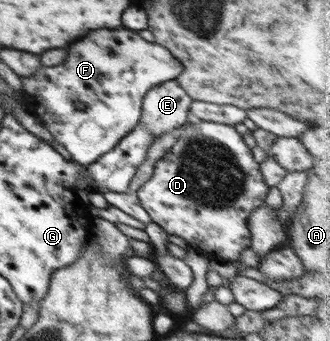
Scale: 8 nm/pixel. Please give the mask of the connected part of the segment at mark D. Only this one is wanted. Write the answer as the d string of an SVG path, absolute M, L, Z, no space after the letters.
M193 119L185 125L173 147L155 162L152 177L136 193L152 221L169 235L182 237L190 249L196 249L209 260L233 263L251 245L249 214L264 203L269 188L264 182L260 164L253 159L252 150L233 125Z

